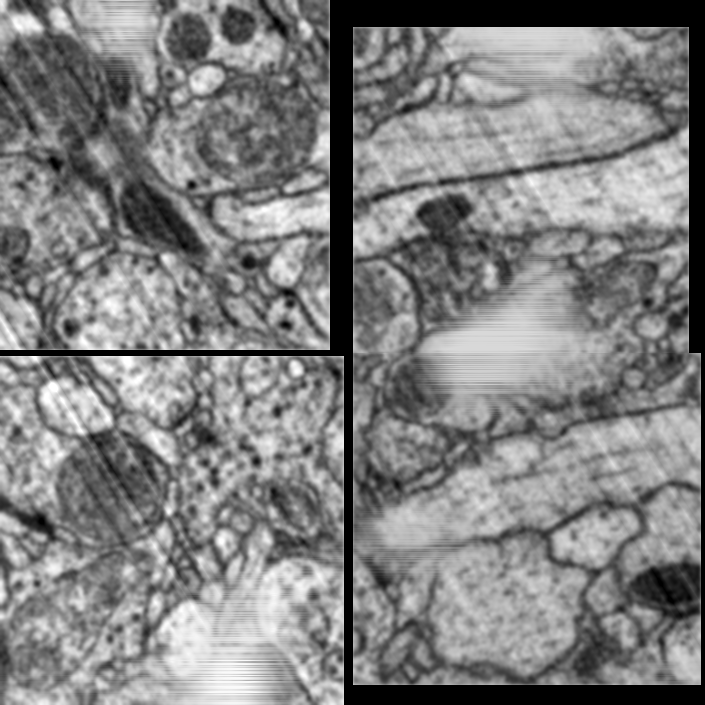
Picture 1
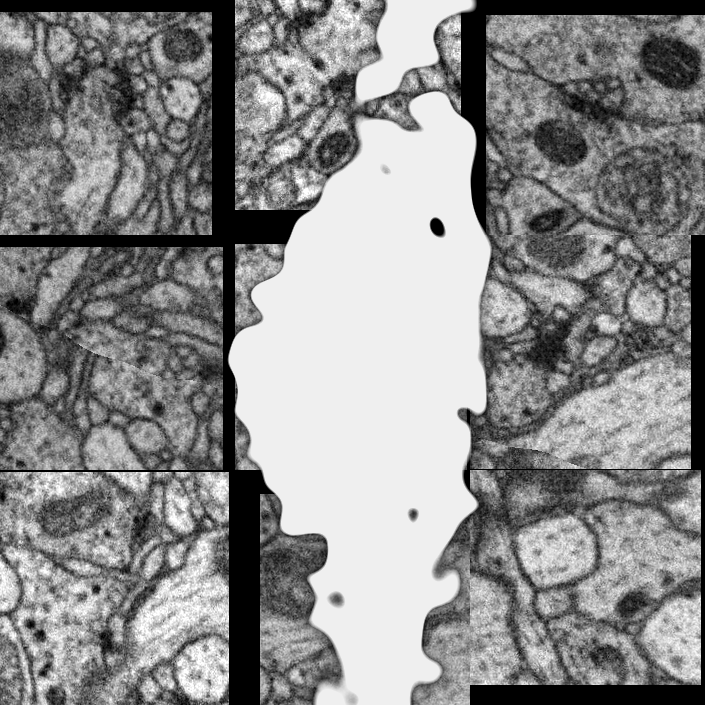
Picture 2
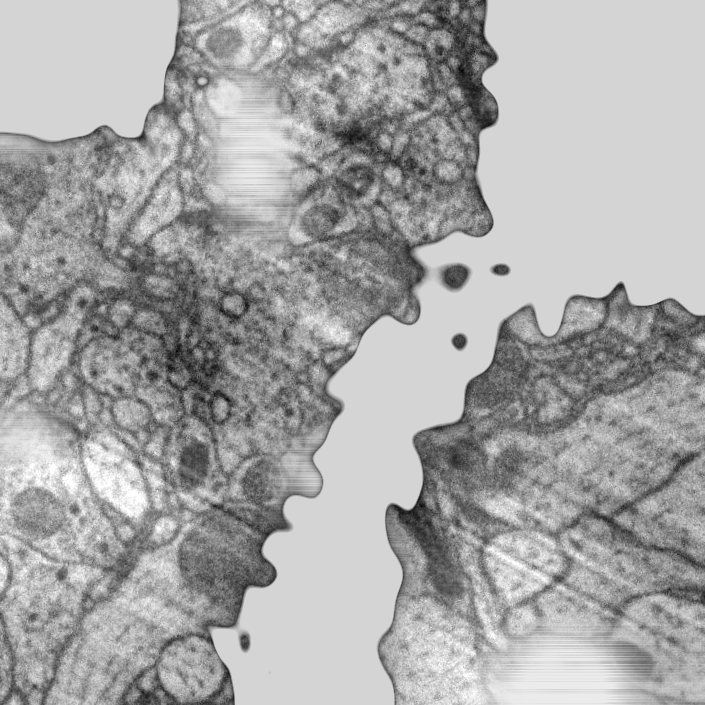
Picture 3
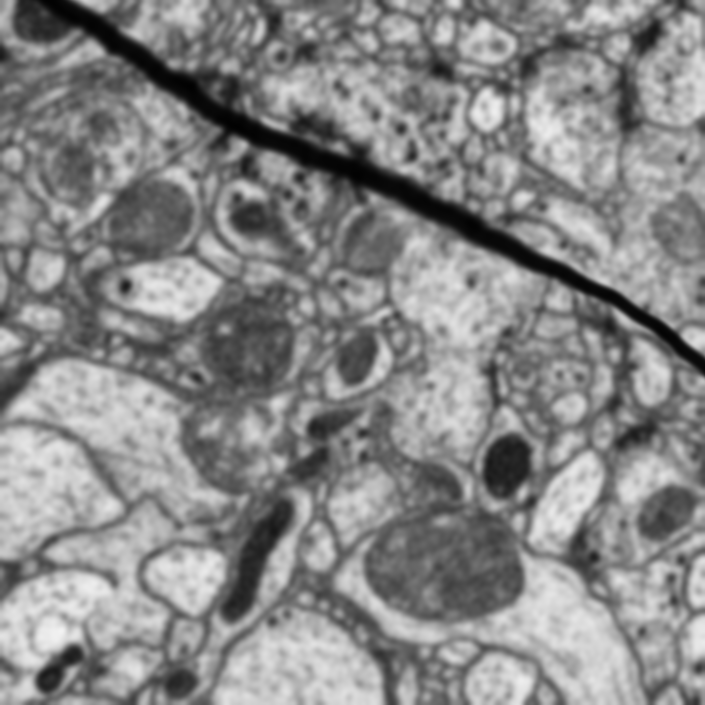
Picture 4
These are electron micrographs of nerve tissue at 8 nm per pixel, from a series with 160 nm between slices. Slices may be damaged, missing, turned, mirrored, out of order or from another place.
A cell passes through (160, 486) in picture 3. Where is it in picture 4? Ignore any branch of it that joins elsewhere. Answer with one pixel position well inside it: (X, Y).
(560, 447)

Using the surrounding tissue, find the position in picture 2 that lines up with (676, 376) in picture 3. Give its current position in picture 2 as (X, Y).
(641, 368)

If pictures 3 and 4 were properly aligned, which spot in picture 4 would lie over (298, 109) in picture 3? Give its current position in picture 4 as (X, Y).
(410, 119)

